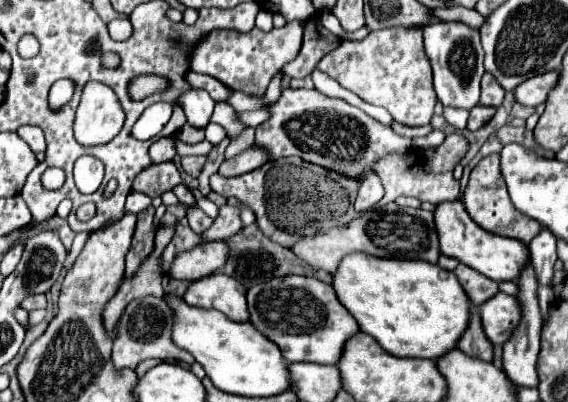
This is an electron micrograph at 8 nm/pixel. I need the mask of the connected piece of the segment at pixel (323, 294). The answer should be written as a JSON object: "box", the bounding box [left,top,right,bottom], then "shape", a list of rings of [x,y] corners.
{"box":[247,275,359,365],"shape":[[[287,275],[283,279],[259,283],[249,289],[247,303],[251,323],[279,345],[289,363],[305,361],[337,365],[347,337],[351,337],[351,333],[359,333],[357,321],[351,317],[351,313],[347,313],[347,309],[343,309],[341,301],[335,297],[335,289],[315,277]]]}

